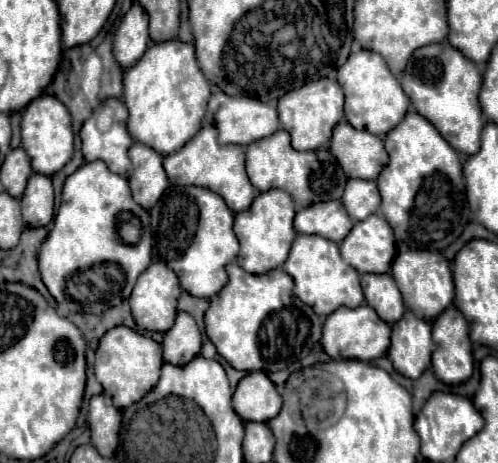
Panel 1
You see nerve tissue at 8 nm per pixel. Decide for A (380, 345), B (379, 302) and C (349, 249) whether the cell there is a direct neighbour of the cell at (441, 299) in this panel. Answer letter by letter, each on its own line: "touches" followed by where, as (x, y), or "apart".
A: apart
B: touches (398, 289)
C: touches (392, 260)

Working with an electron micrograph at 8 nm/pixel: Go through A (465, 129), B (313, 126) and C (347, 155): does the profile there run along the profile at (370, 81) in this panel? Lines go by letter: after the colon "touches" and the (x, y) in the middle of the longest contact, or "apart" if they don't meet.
A: touches (404, 92)
B: touches (343, 95)
C: touches (362, 129)

